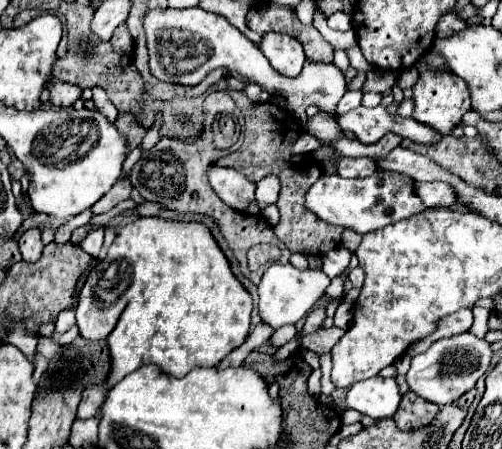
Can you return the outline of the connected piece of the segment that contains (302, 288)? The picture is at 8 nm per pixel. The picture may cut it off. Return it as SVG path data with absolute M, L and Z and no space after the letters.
M291 263L269 265L263 273L261 283L257 285L261 321L271 325L273 329L283 327L287 323L297 323L299 319L303 319L307 315L307 311L313 307L313 303L325 295L325 289L327 289L329 283L331 283L331 279L321 269L299 271Z

